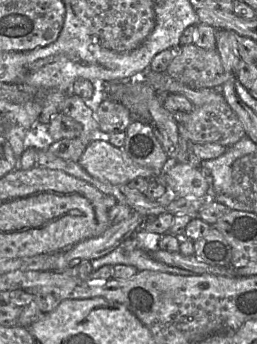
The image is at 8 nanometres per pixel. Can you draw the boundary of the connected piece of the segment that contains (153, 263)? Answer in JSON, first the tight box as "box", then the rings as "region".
{"box":[91,229,185,274],"region":[[[140,229],[134,236],[126,239],[107,255],[91,261],[92,270],[97,271],[102,266],[130,265],[138,271],[176,272],[185,274],[185,269],[172,267],[152,259],[150,253],[158,248],[157,235],[150,235]]]}

